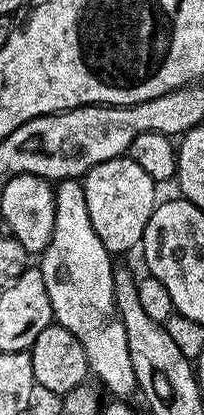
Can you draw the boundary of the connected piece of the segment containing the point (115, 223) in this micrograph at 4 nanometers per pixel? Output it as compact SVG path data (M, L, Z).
M129 156L106 160L90 168L82 181L90 224L94 224L94 232L98 232L98 240L106 244L108 253L119 256L135 246L137 249L144 241L146 224L150 224L150 216L158 204L158 182Z

